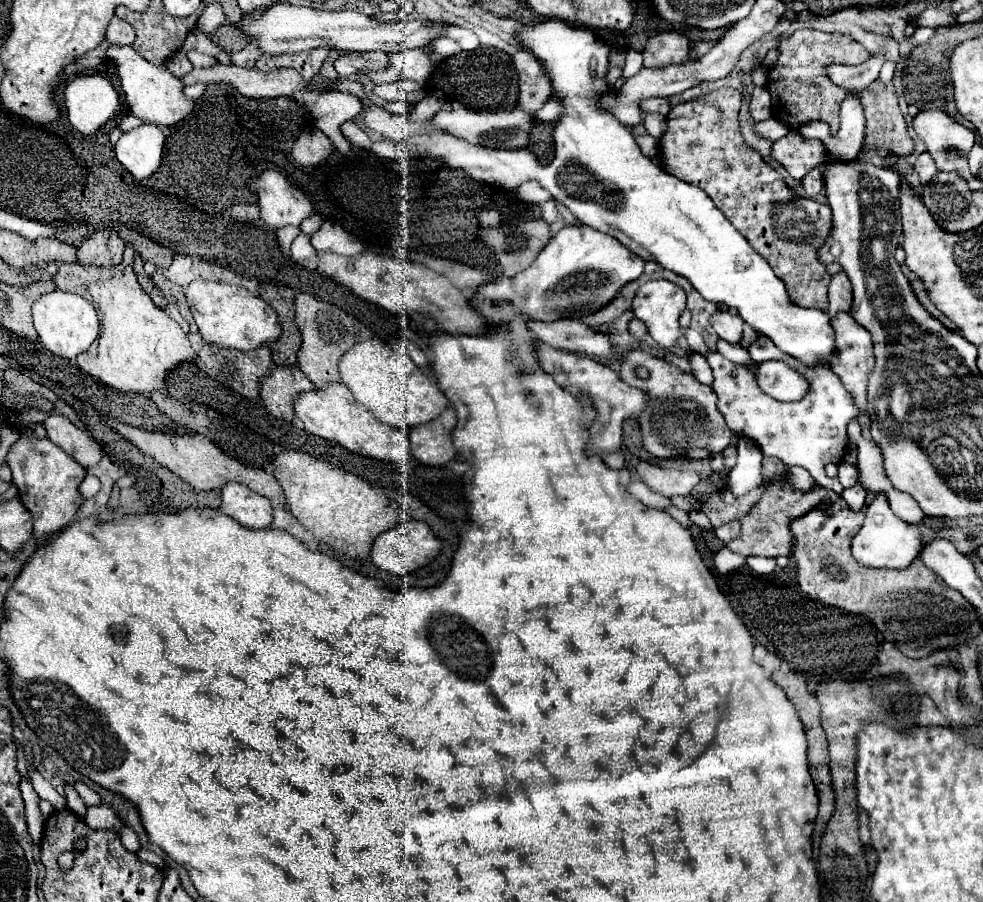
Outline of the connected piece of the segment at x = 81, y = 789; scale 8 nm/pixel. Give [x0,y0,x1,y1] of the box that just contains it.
[74,782,102,806]

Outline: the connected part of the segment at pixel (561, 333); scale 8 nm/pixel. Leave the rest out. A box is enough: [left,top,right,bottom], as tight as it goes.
[526,318,614,358]

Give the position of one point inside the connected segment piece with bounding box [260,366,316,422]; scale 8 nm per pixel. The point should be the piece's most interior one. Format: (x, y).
(279, 390)

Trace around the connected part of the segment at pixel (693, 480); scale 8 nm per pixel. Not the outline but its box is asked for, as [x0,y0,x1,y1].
[636,462,698,496]

